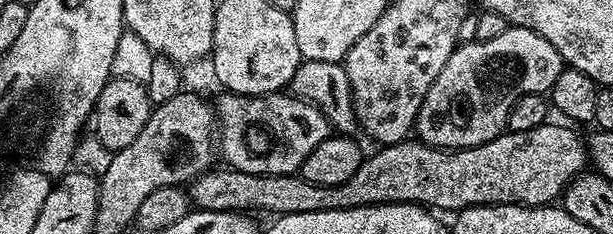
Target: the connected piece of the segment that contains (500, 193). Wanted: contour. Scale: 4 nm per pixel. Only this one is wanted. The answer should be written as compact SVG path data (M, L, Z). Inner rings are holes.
M547 123L540 127L532 127L532 131L524 131L523 133L511 133L503 131L496 139L492 139L488 143L480 143L476 147L468 147L467 149L437 149L435 145L425 145L417 139L407 139L396 143L395 145L383 145L375 148L375 153L363 156L360 167L356 167L356 172L352 174L352 179L344 179L344 183L339 185L317 185L316 183L308 183L300 175L289 173L288 175L252 175L251 173L242 173L239 169L231 169L229 167L211 167L206 172L195 177L189 182L188 192L191 202L197 208L207 209L208 211L254 211L250 209L259 209L262 213L274 213L270 215L281 215L283 213L307 213L308 211L336 211L337 209L351 209L352 207L364 207L365 205L421 205L429 207L431 210L439 211L438 209L451 209L457 211L467 209L468 207L476 207L477 205L549 205L557 202L562 194L566 192L566 188L570 186L570 182L583 172L588 165L588 145L585 140L578 138L577 128L571 127L569 124L561 123L562 125L553 125Z

